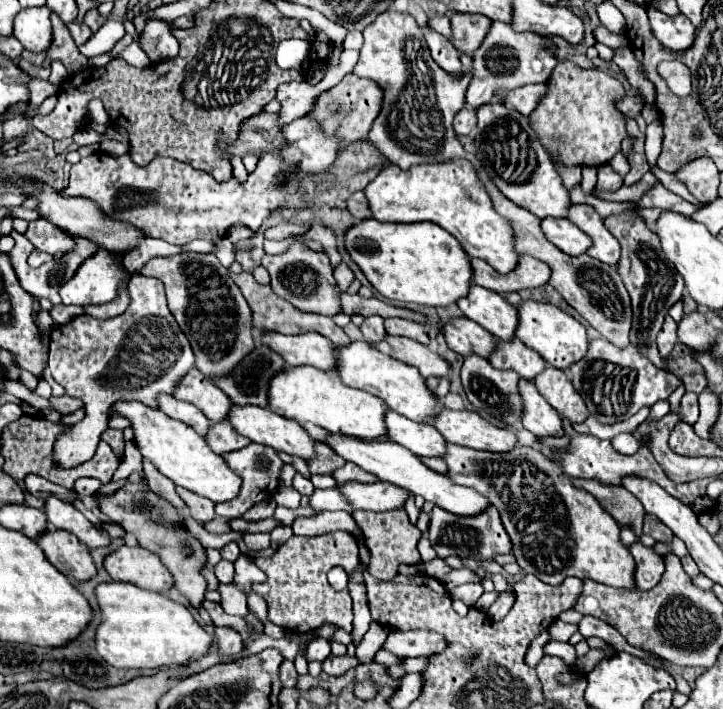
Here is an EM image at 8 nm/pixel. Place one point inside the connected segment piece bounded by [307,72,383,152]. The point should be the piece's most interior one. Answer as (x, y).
(347, 110)

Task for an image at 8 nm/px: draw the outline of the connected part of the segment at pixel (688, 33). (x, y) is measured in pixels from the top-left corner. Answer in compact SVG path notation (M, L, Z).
M647 8L647 14L649 14L649 22L651 22L651 30L655 38L665 48L685 50L687 46L691 46L695 38L695 26L689 22L687 16L683 14L669 16L659 12L657 8Z

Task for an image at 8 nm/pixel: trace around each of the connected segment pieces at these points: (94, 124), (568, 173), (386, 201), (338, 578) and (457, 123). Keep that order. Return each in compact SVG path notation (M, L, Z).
M91 100L89 104L89 112L91 112L91 128L95 132L105 132L109 128L109 114L107 110L103 108L103 102L99 100Z
M557 166L557 170L561 172L561 178L563 178L563 186L567 190L573 190L577 184L581 184L581 170L579 168L571 168L571 170L561 170Z
M451 160L443 164L419 164L409 170L391 164L365 186L363 194L373 218L379 222L435 222L455 236L469 256L485 260L501 274L515 268L519 254L513 248L513 230L509 222L493 210L491 198L471 162Z
M331 568L329 570L329 584L335 590L347 590L347 574L343 568Z
M459 110L455 114L455 120L453 120L453 128L457 134L471 134L471 130L477 126L477 118L475 118L475 112L471 110Z

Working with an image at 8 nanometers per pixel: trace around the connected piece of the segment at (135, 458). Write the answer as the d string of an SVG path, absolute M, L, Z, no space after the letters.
M125 428L125 430L123 430L123 434L125 434L125 460L121 462L119 472L115 472L113 482L119 482L119 480L127 478L131 472L137 472L137 474L141 474L143 476L143 483L147 484L147 480L143 472L143 456L139 454L137 446L133 444L131 428Z

